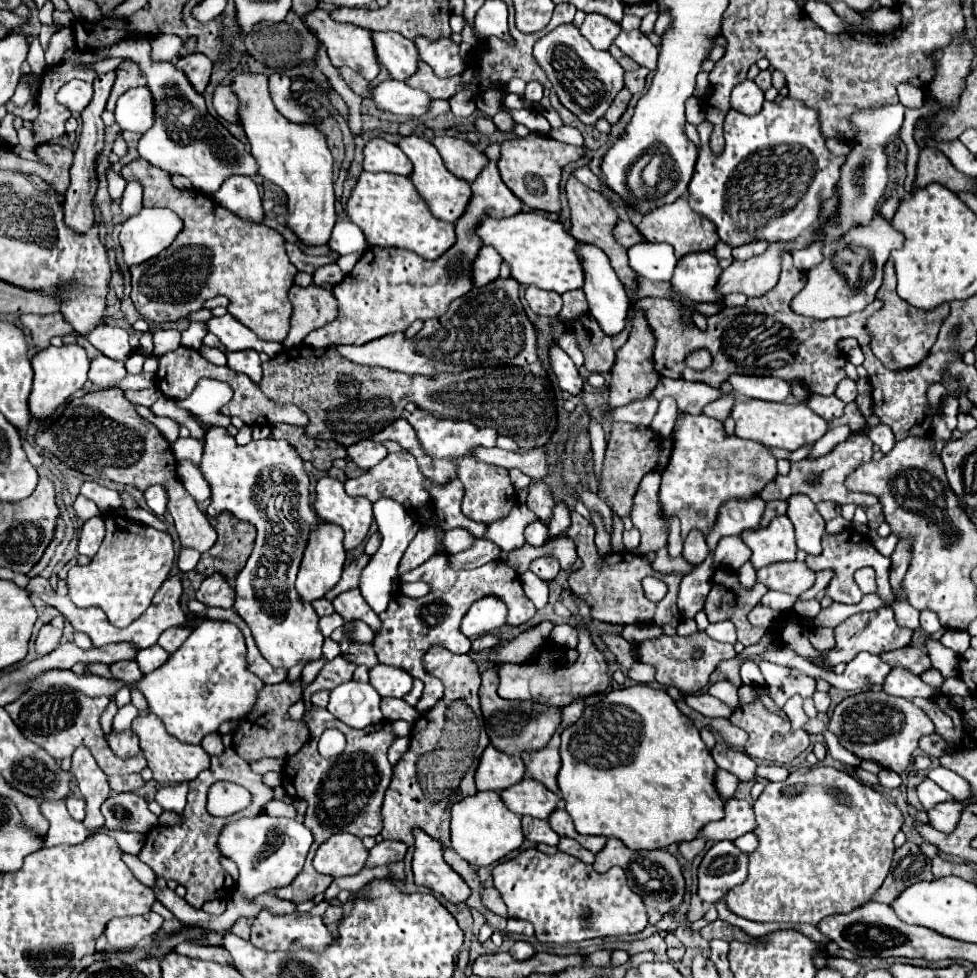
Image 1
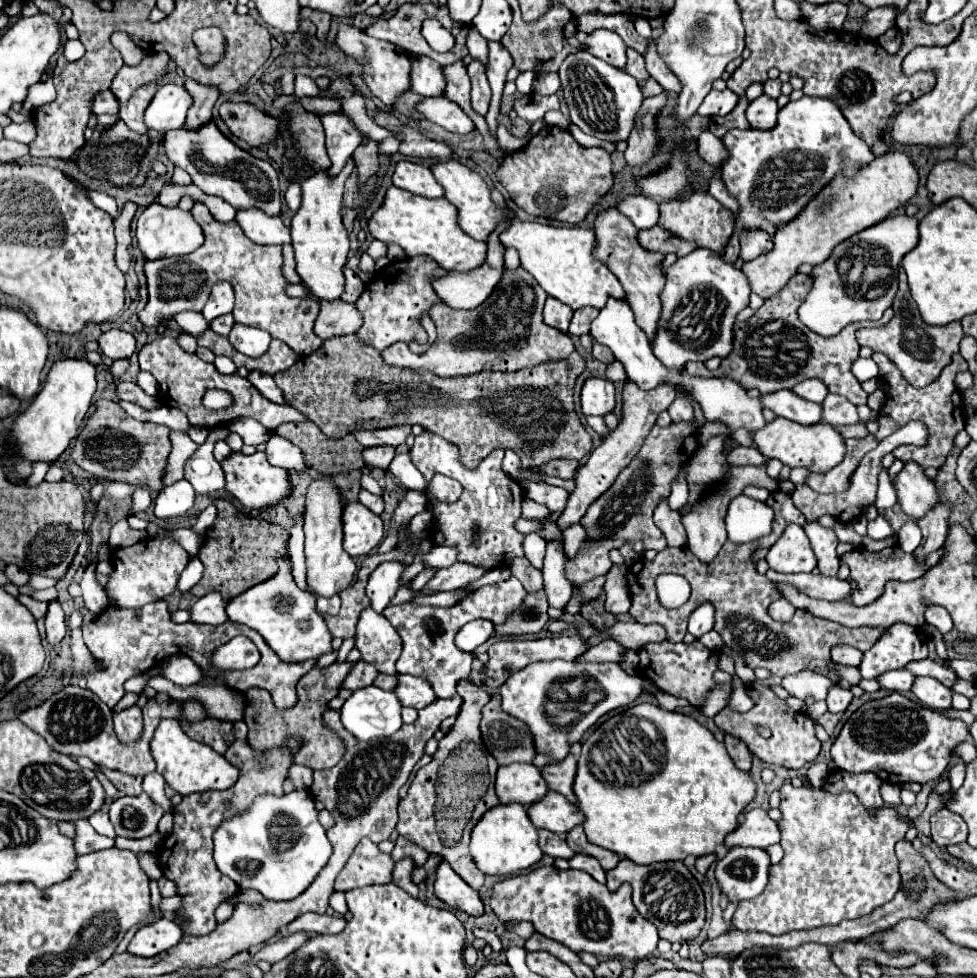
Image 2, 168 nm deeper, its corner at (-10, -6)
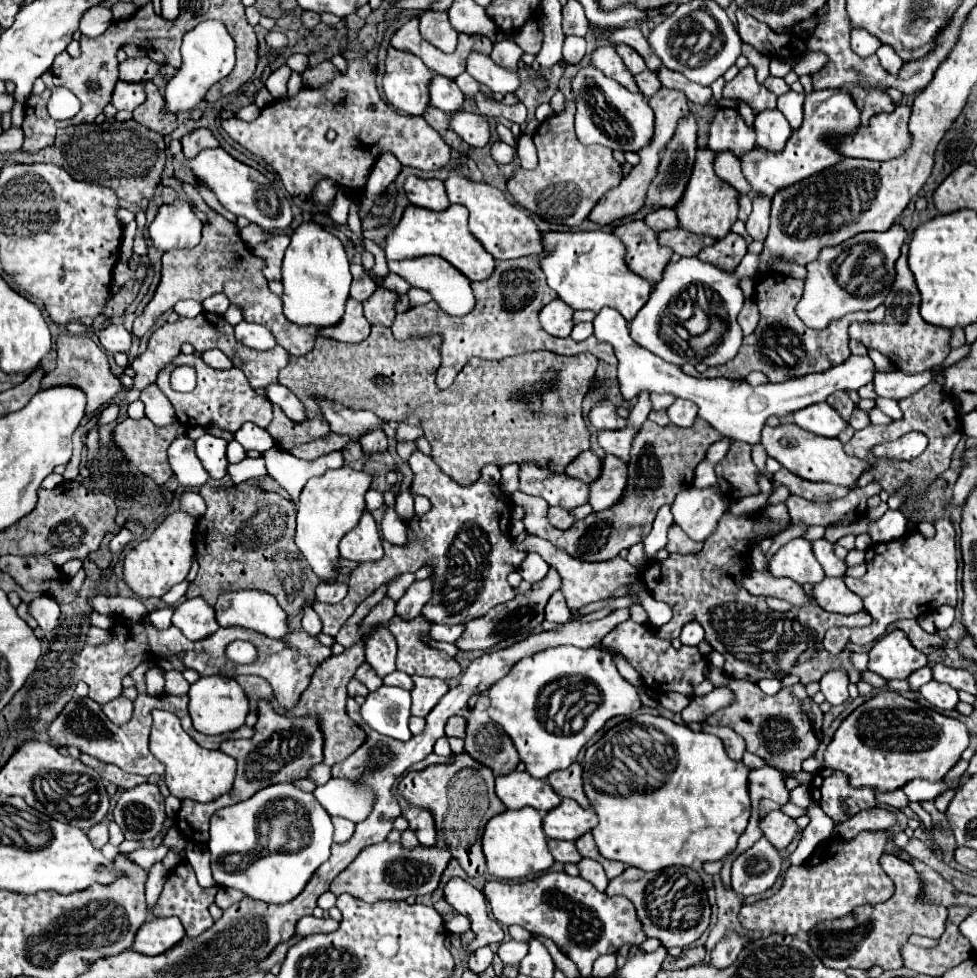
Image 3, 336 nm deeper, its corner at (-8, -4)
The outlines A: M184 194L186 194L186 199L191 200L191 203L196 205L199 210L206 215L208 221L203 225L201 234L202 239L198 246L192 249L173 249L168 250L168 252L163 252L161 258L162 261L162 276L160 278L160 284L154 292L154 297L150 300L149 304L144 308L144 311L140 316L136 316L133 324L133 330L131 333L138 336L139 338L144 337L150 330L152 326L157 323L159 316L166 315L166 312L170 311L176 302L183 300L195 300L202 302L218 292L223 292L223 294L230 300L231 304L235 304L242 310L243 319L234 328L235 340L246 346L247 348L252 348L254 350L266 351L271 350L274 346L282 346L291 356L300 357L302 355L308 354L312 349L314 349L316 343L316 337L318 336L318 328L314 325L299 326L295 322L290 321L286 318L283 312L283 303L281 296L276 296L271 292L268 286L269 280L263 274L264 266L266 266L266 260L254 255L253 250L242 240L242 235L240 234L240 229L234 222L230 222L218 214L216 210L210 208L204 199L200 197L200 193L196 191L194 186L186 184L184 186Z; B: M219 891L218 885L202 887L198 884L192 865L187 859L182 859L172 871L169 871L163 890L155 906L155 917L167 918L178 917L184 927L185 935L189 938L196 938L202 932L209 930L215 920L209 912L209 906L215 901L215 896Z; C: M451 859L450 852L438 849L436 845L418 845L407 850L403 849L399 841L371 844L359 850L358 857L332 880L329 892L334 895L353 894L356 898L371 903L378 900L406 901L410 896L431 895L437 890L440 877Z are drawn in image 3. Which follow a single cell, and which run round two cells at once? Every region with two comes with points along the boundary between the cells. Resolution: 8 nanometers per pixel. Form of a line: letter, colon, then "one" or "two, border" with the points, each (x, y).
A: two, border (242, 319), (261, 323), (272, 334), (277, 344)
B: one
C: one

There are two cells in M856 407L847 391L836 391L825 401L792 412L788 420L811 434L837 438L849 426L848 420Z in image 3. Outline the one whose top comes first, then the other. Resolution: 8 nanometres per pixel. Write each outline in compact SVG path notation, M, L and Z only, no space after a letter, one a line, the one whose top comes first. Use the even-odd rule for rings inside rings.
M836 391L830 394L825 402L827 402L831 408L834 408L834 410L840 414L840 417L846 421L850 420L852 412L854 412L857 407L857 404L853 402L847 391Z
M825 401L792 412L788 420L811 434L828 438L837 438L840 432L849 426L849 422L840 417Z

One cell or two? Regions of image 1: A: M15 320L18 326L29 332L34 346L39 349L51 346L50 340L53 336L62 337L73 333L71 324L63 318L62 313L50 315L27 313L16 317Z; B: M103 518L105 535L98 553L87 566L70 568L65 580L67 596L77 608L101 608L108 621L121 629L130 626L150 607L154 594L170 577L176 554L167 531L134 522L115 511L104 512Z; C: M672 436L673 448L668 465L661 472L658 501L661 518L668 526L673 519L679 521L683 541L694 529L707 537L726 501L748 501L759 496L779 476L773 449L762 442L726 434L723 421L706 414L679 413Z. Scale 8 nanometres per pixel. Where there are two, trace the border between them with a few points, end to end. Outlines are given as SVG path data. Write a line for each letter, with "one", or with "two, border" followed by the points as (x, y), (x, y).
A: one
B: one
C: one

